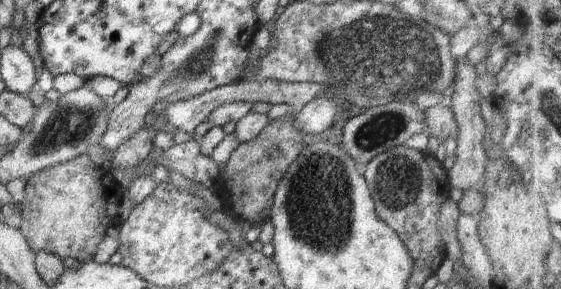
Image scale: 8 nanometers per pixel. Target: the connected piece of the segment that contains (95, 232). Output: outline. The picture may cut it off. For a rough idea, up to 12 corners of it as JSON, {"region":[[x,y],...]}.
{"region":[[88,154],[19,198],[30,250],[91,263],[122,189]]}

